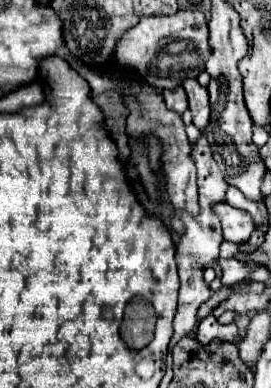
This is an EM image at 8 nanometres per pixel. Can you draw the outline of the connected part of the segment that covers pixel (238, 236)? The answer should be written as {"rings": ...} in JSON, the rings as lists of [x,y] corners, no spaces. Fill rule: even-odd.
{"rings":[[[215,204],[213,210],[221,218],[225,240],[237,242],[237,244],[243,244],[249,240],[251,232],[255,230],[255,222],[251,214],[247,214],[245,210],[237,210],[229,204]]]}

